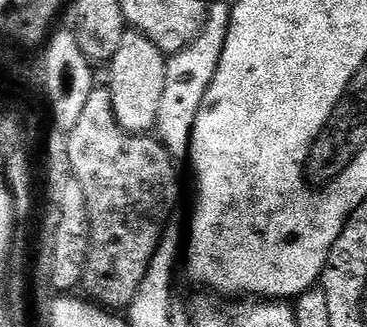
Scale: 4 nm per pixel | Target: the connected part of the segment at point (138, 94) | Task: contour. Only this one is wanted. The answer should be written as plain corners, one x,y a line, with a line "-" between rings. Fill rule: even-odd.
127,31
124,39
120,39
120,51
116,51
113,61
108,65
111,73
108,88
112,95
112,107
116,119
120,123
120,127
124,127
129,133
146,135
157,126
160,105
164,103
167,60
167,54
162,53
160,47
156,47
156,43
152,43
152,39
148,39
143,33

